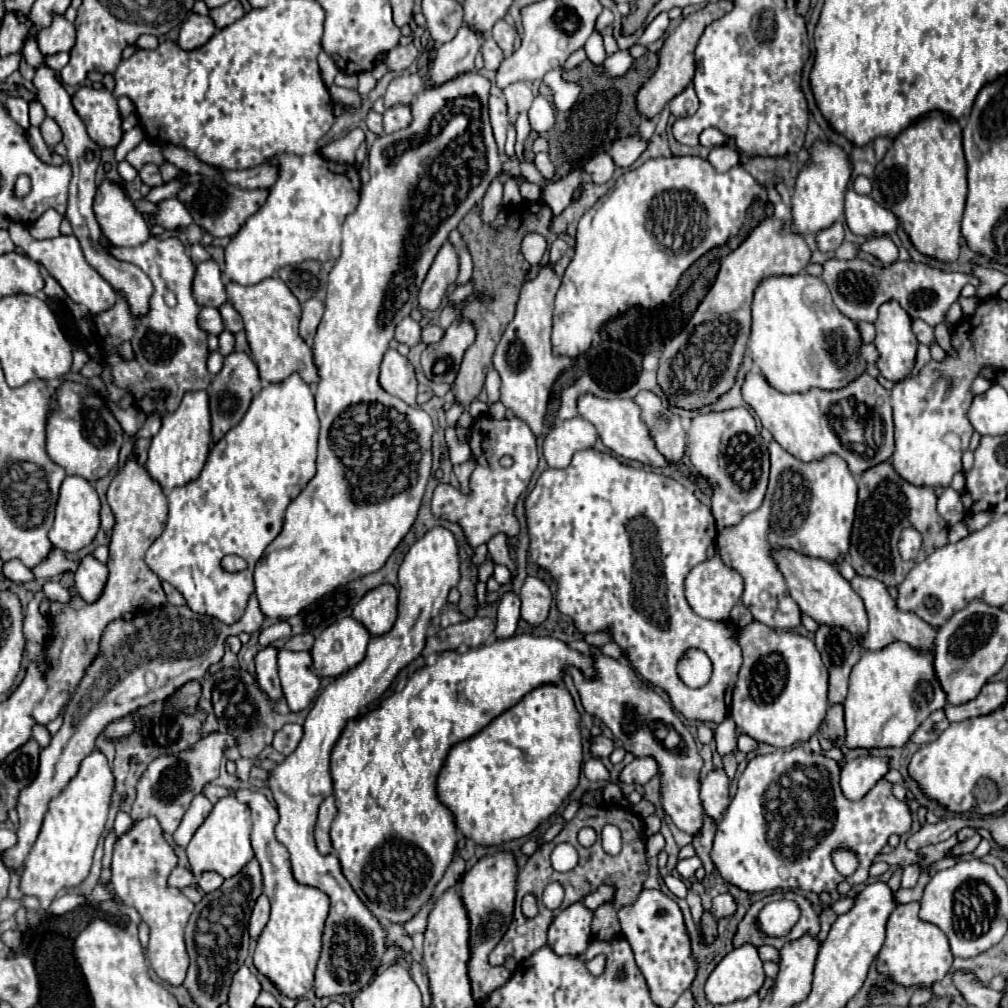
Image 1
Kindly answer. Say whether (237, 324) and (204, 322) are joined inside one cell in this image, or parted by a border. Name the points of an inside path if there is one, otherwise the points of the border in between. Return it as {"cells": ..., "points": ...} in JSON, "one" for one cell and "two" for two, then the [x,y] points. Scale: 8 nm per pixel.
{"cells":"two","points":[[219,309],[219,312],[223,317],[223,322],[225,323],[226,329]]}

